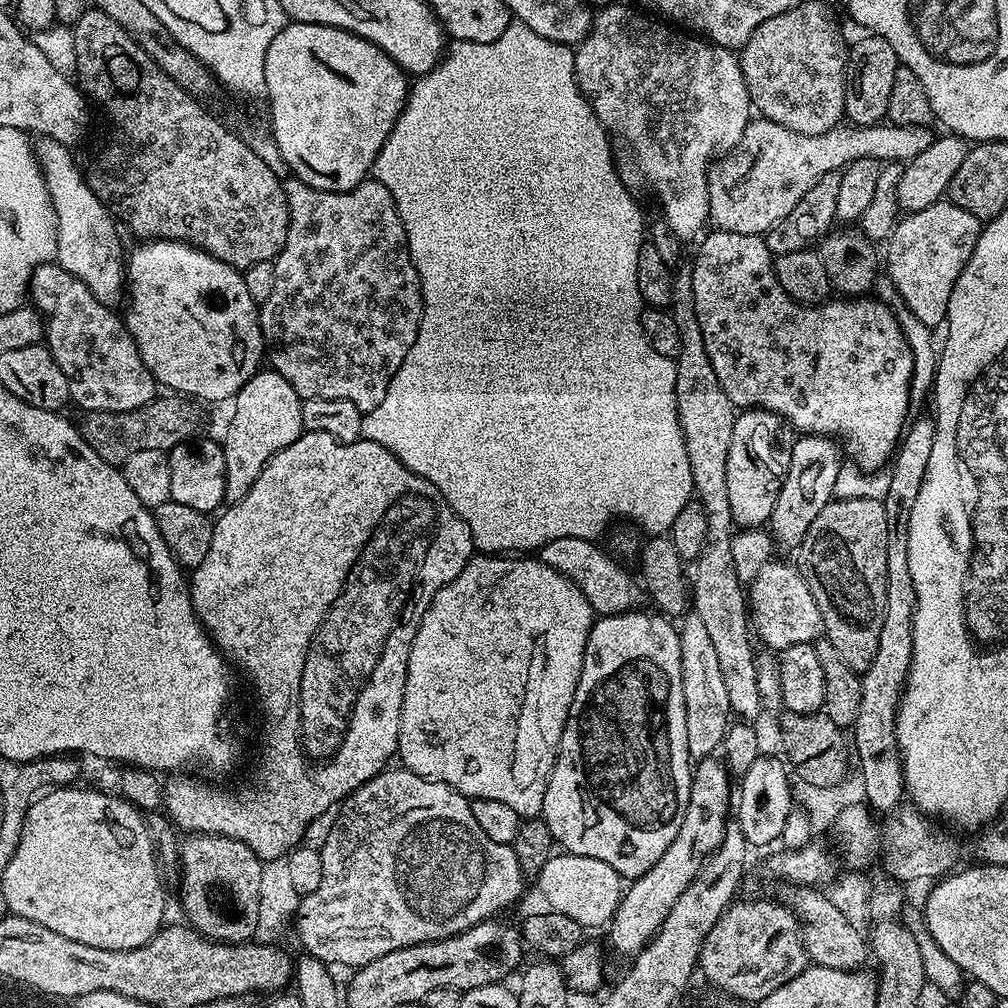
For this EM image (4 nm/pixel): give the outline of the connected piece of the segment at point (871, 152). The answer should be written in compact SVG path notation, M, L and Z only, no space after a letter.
M749 120L742 138L708 170L708 215L721 232L763 236L827 172L840 172L856 160L870 157L887 163L913 160L936 139L929 125L898 127L893 124L840 124L826 134L798 134L773 120Z

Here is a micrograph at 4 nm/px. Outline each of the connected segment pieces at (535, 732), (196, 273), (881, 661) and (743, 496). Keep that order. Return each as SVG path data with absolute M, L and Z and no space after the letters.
M512 554L473 555L462 570L462 574L458 574L454 582L442 586L438 594L434 594L418 626L418 634L414 634L414 642L408 655L408 677L400 719L399 763L419 776L443 780L445 784L472 800L506 802L506 806L512 807L522 818L539 817L544 807L548 779L552 767L556 765L556 755L568 721L568 711L582 674L584 655L593 623L592 606L583 590L568 576L563 576L558 570L543 564L539 558L517 558Z
M149 240L147 242L141 243L139 245L141 248L131 249L130 255L126 260L126 288L130 293L130 300L132 296L132 305L128 308L128 316L126 315L126 327L128 332L135 338L136 345L138 346L138 350L142 354L142 362L146 362L146 366L152 372L152 376L156 379L157 385L166 387L165 389L171 390L176 394L183 394L188 398L195 398L197 396L200 400L228 400L231 401L233 397L235 397L237 392L241 392L244 388L244 384L247 380L249 380L254 373L261 367L260 359L265 359L266 356L266 338L262 334L262 330L260 329L260 313L258 311L258 306L254 302L254 298L250 298L250 290L246 290L246 282L244 281L243 275L237 269L230 267L226 262L222 262L218 258L214 258L210 254L206 254L205 252L200 251L198 248L193 248L191 244L183 244L182 242L178 242L177 240Z
M931 415L920 416L915 420L916 417L907 427L890 461L892 472L887 473L888 485L883 498L886 510L886 614L882 618L878 654L862 674L862 698L854 725L854 756L860 759L858 770L866 780L865 798L877 813L883 814L899 809L906 796L904 766L900 747L896 745L896 711L900 705L900 693L908 683L912 661L912 615L916 609L914 580L910 578L908 565L908 523L918 498L918 490L922 490L922 478L926 478L926 466L934 451L936 433L936 421Z
M746 408L737 415L734 434L730 434L730 454L726 454L726 487L730 497L730 514L737 529L764 528L774 514L774 502L782 490L782 482L788 477L792 457L794 429L778 414L765 408Z

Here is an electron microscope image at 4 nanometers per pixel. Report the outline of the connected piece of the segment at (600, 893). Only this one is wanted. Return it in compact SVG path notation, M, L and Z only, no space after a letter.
M558 852L547 860L536 877L538 888L551 911L573 918L586 930L609 925L624 893L624 882L612 866L598 858Z

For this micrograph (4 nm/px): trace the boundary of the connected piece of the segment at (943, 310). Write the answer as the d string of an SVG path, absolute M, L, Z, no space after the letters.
M947 198L897 219L896 228L886 241L888 276L903 307L928 328L945 323L954 282L958 282L958 274L962 274L970 254L974 254L981 227L982 222L970 210L962 210L962 206Z

